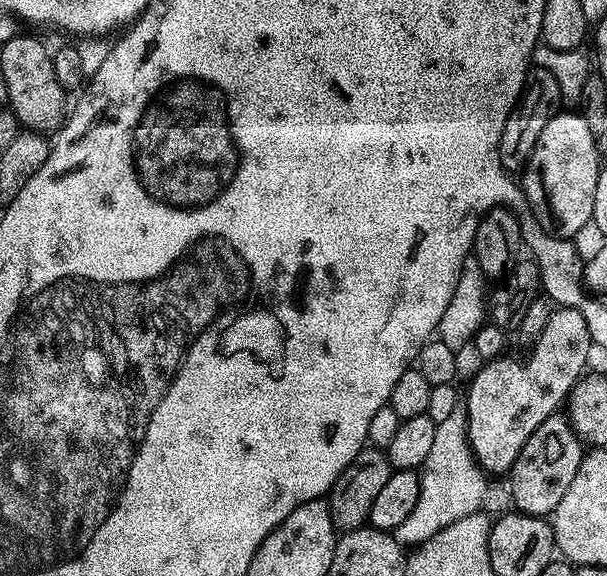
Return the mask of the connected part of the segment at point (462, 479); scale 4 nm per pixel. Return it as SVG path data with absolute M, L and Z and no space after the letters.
M459 409L452 413L452 417L437 425L436 441L432 441L428 461L420 471L420 497L416 501L416 509L408 513L404 525L400 525L396 532L398 542L403 545L417 545L428 541L442 529L448 529L448 525L475 514L481 508L478 506L486 495L487 476L475 463L470 444L466 441L465 410Z

